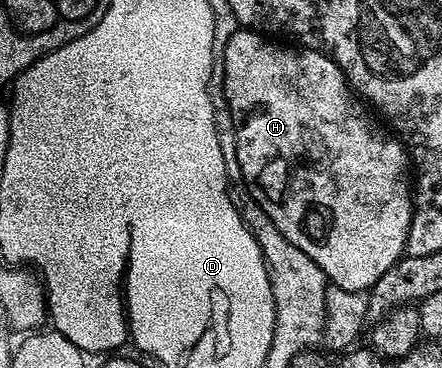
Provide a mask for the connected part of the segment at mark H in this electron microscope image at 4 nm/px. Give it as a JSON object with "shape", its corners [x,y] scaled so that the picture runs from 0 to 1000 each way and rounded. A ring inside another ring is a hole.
{"shape":[[[543,73],[529,95],[520,95],[507,130],[507,283],[516,288],[534,337],[538,454],[548,465],[563,524],[588,554],[593,573],[611,584],[620,617],[629,617],[629,628],[647,639],[652,663],[683,671],[683,682],[701,693],[701,704],[710,704],[719,726],[729,726],[735,753],[753,777],[781,785],[785,793],[833,791],[919,688],[923,620],[932,603],[937,565],[937,503],[928,489],[925,408],[894,370],[876,359],[860,361],[857,345],[851,342],[853,321],[844,315],[835,288],[821,272],[801,261],[787,212],[740,144],[704,128],[649,133],[643,122],[622,122],[620,114],[604,111],[597,95],[595,87]]]}

